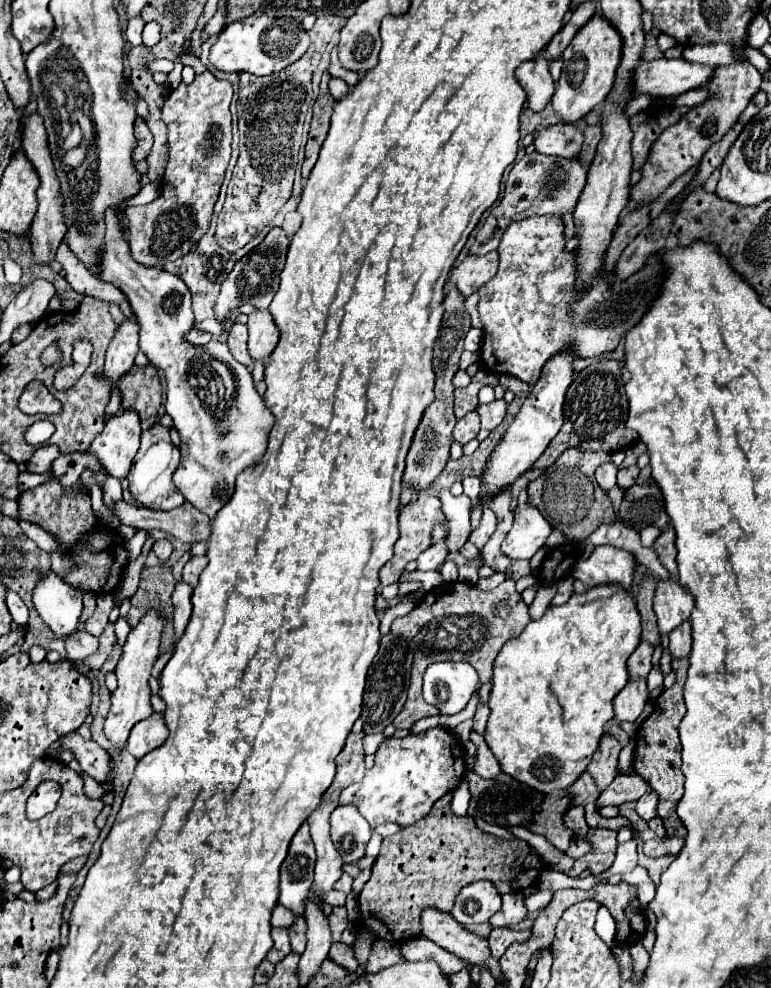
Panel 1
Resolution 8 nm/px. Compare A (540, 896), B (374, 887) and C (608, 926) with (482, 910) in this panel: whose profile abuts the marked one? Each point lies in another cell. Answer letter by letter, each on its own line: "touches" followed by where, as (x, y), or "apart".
A: apart
B: touches (474, 882)
C: apart

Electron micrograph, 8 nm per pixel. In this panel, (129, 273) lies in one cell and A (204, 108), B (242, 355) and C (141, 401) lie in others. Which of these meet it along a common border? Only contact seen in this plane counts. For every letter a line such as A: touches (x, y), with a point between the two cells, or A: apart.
A: touches (129, 246)
B: touches (233, 356)
C: touches (163, 388)

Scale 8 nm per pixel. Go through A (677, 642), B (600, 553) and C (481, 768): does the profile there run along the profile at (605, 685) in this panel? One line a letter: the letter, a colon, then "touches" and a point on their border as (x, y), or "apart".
A: apart
B: touches (611, 583)
C: touches (492, 753)

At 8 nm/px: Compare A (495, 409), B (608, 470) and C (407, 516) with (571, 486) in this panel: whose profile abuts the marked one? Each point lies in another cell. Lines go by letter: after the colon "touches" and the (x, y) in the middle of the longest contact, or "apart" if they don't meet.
A: apart
B: touches (595, 477)
C: apart

